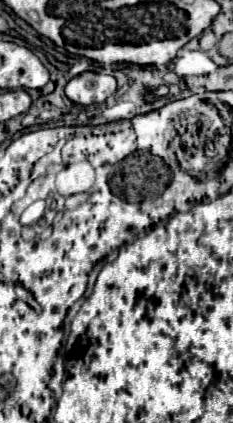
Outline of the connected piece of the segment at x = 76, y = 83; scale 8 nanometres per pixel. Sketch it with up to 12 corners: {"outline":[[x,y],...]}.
{"outline":[[86,72],[66,84],[76,104],[104,102],[116,78]]}

